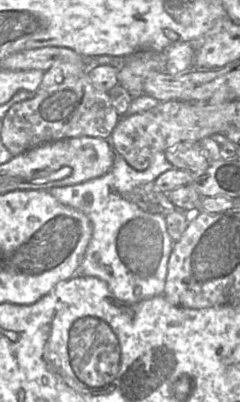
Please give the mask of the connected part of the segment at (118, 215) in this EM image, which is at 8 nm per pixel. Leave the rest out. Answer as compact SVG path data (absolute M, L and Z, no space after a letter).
M114 152L113 165L106 174L79 184L47 190L60 203L83 212L92 223L91 239L74 275L94 276L105 281L113 295L119 301L128 304L164 294L168 260L174 243L168 234L165 216L162 213L149 213L142 210L135 203L125 200L123 194L134 187L155 181L163 172L173 168L174 166L167 161L164 152L157 152L149 167L143 171L135 170L120 154Z

